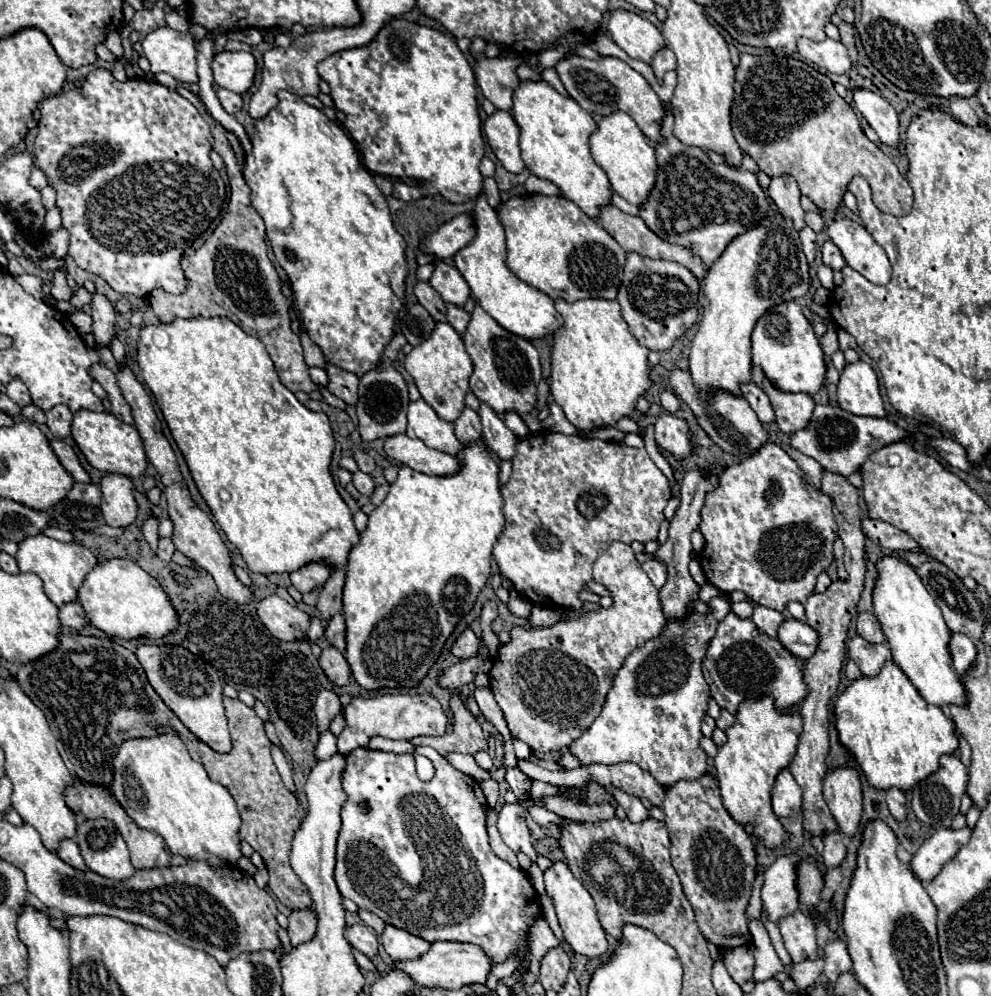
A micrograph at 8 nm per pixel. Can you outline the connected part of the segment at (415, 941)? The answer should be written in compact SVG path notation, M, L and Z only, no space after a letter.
M386 925L384 933L380 935L380 941L386 949L386 953L396 959L396 961L404 961L404 959L418 959L420 955L424 955L430 949L430 943L410 935L404 929L398 929L394 925Z

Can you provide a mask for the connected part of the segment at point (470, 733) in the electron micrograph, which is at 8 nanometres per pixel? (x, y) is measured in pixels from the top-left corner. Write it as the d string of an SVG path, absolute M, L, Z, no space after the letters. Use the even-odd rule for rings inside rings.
M452 697L450 709L454 713L452 733L444 733L442 737L418 737L418 739L412 739L412 745L414 747L430 745L440 755L448 755L452 751L470 753L470 755L474 755L476 751L486 751L488 745L482 735L482 729L474 719L474 715L464 707L464 703L458 697Z

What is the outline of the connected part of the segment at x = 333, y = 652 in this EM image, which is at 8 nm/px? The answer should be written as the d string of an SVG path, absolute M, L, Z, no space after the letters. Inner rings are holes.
M326 647L320 655L320 667L324 669L326 677L336 685L346 685L350 681L350 665L344 655L336 647Z

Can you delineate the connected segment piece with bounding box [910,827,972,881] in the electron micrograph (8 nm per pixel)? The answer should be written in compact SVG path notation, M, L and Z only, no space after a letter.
M962 827L958 831L938 829L932 837L928 837L922 847L914 853L910 861L910 869L918 881L930 881L940 873L946 861L950 861L956 851L968 843L972 829Z

